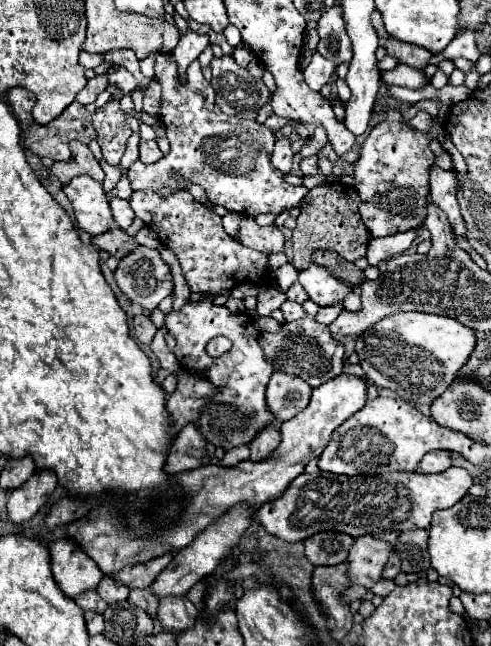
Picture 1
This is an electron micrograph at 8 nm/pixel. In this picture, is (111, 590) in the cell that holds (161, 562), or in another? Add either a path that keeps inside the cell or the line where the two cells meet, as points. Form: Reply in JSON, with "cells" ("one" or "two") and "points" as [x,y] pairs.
{"cells":"two","points":[[116,574],[118,582],[125,583],[125,585],[129,587],[130,590]]}

